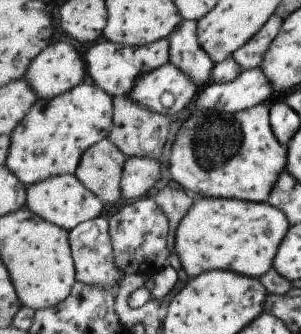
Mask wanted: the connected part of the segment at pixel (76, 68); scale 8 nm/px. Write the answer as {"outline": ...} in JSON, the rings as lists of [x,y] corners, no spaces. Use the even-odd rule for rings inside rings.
{"outline":[[[54,42],[36,59],[26,79],[40,99],[61,96],[89,79],[85,58],[72,43]]]}

